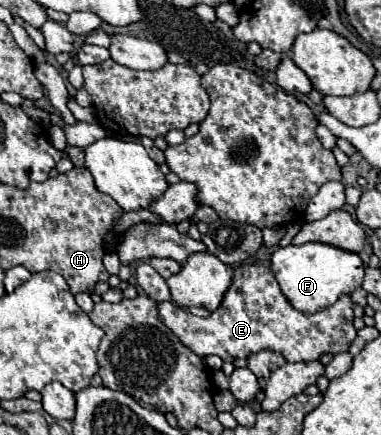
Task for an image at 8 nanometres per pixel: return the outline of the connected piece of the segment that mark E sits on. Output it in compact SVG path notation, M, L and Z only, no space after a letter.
M239 264L233 272L233 282L223 296L221 306L209 316L199 318L185 312L173 302L159 302L161 322L179 340L199 356L217 354L221 360L233 362L235 358L249 358L259 350L281 352L287 362L313 362L323 354L345 352L357 336L353 328L353 300L343 294L333 306L317 314L301 314L289 306L273 272L259 264Z

